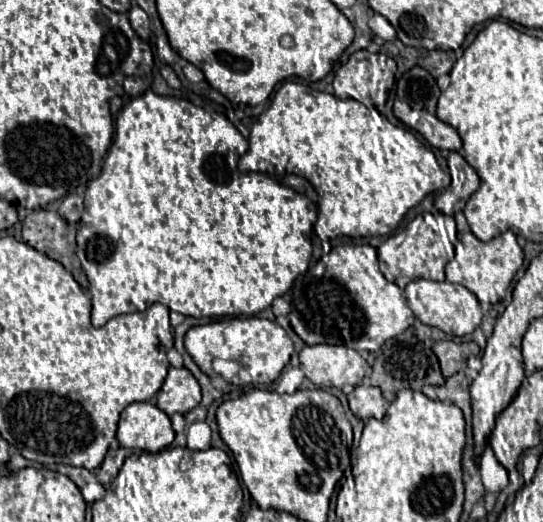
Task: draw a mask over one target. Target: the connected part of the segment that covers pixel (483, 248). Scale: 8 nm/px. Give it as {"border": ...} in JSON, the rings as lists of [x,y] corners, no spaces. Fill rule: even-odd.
{"border":[[[470,231],[464,232],[458,235],[454,259],[448,261],[446,265],[446,281],[464,285],[478,297],[480,303],[500,303],[522,263],[524,263],[524,253],[516,241],[514,231],[506,231],[490,239],[488,243],[476,239]]]}

